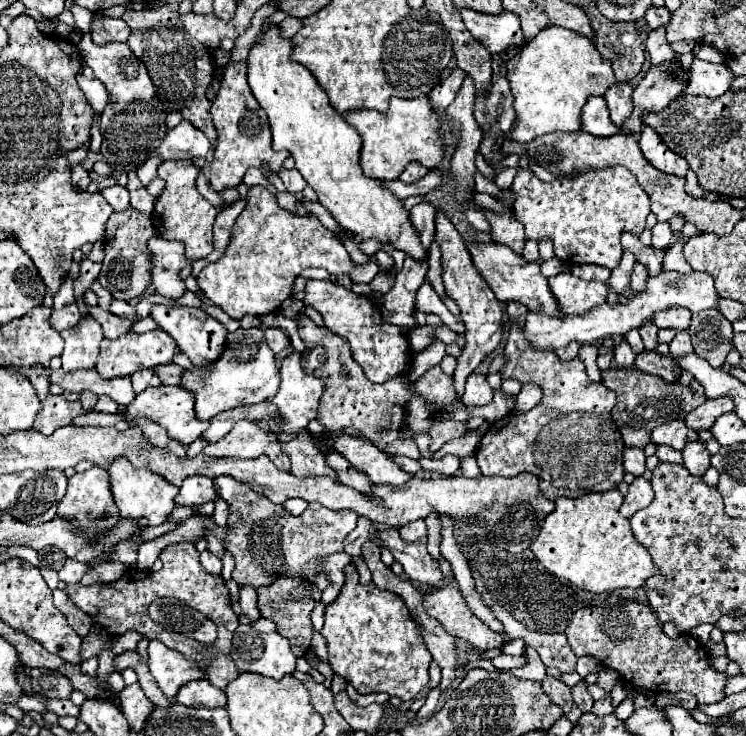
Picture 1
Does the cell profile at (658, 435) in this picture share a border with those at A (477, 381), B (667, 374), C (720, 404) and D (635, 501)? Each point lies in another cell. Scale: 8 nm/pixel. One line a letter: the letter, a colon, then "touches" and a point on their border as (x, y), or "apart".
A: apart
B: apart
C: touches (688, 427)
D: apart

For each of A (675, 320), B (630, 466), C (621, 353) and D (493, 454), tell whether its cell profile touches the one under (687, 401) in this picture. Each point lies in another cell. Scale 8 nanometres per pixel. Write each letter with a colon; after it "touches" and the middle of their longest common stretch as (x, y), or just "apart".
A: apart
B: touches (634, 447)
C: touches (623, 368)
D: touches (611, 410)

